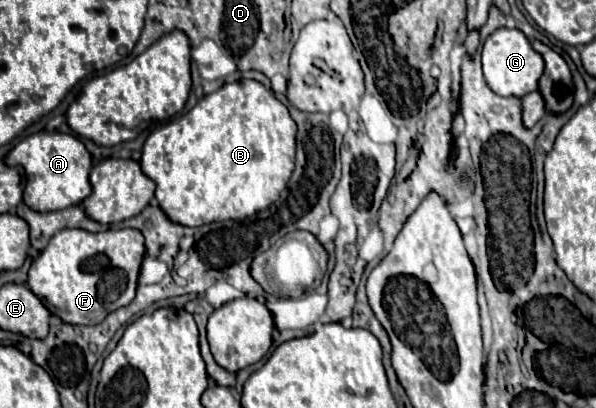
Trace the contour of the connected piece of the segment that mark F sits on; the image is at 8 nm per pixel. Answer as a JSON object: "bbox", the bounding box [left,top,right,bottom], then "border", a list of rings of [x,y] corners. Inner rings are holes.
{"bbox":[27,228,145,324],"border":[[[65,228],[57,232],[49,246],[33,260],[27,286],[45,306],[69,324],[99,324],[113,310],[127,306],[135,298],[137,276],[145,256],[143,236],[135,228],[87,232]]]}

